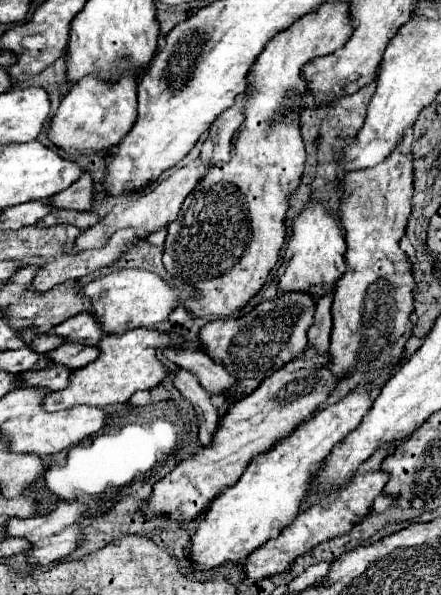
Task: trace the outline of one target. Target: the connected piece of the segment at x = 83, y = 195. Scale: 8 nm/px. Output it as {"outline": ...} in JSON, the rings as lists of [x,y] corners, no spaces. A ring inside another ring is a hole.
{"outline":[[[84,173],[70,189],[64,189],[62,193],[56,193],[50,197],[50,203],[60,209],[74,209],[74,211],[88,211],[94,205],[94,183],[92,173]]]}

